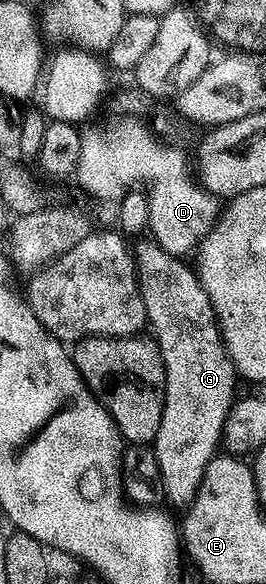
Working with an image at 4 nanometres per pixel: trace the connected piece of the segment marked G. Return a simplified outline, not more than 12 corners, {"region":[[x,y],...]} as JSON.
{"region":[[133,245],[167,376],[152,447],[187,506],[223,439],[238,373],[198,275]]}

